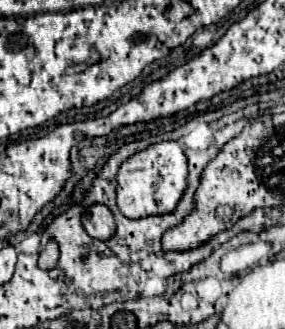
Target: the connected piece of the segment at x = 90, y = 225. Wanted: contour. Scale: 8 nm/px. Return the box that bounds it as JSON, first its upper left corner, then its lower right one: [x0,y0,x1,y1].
[81,206,115,240]

